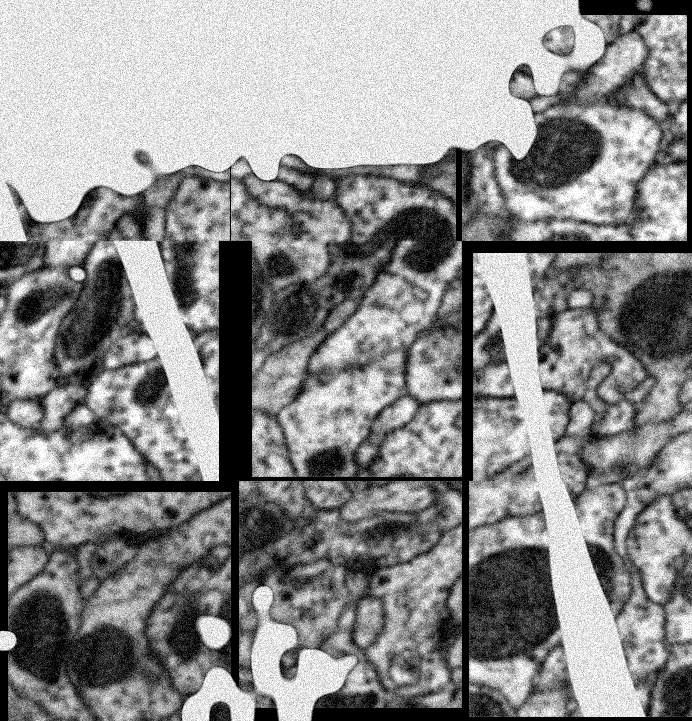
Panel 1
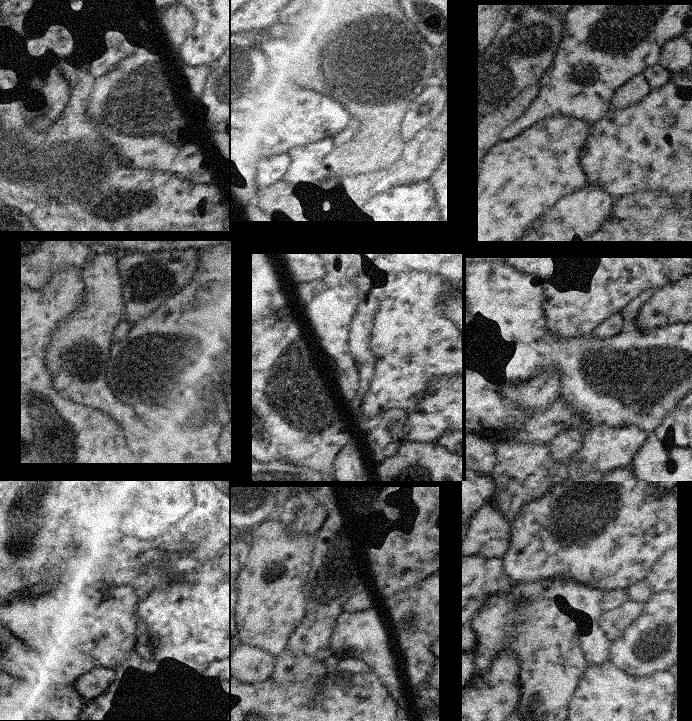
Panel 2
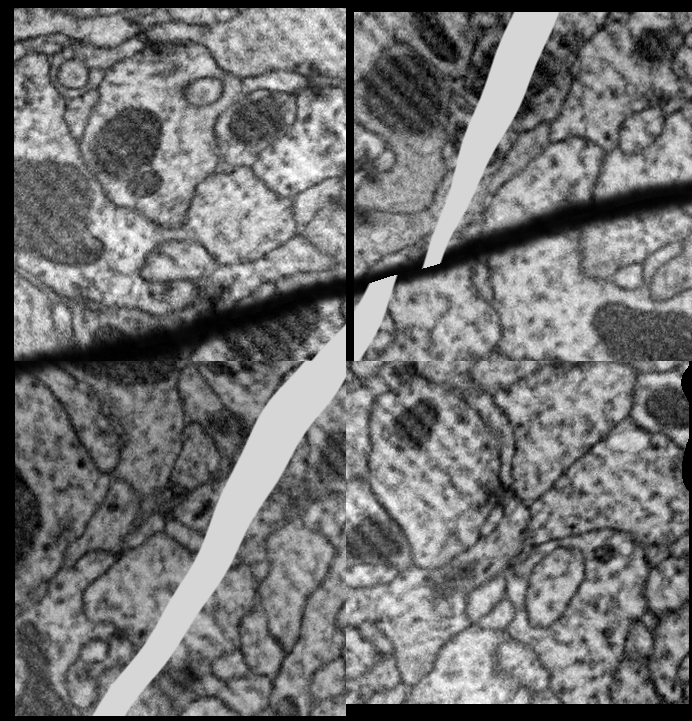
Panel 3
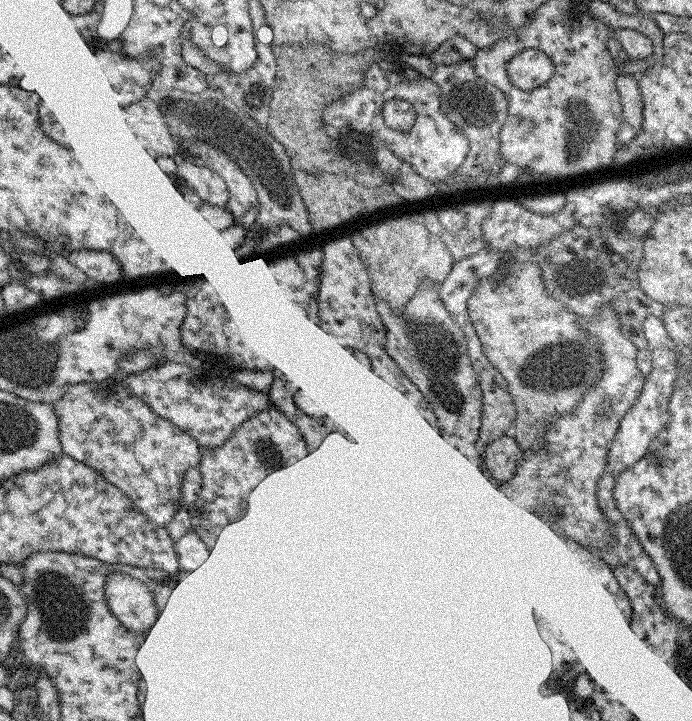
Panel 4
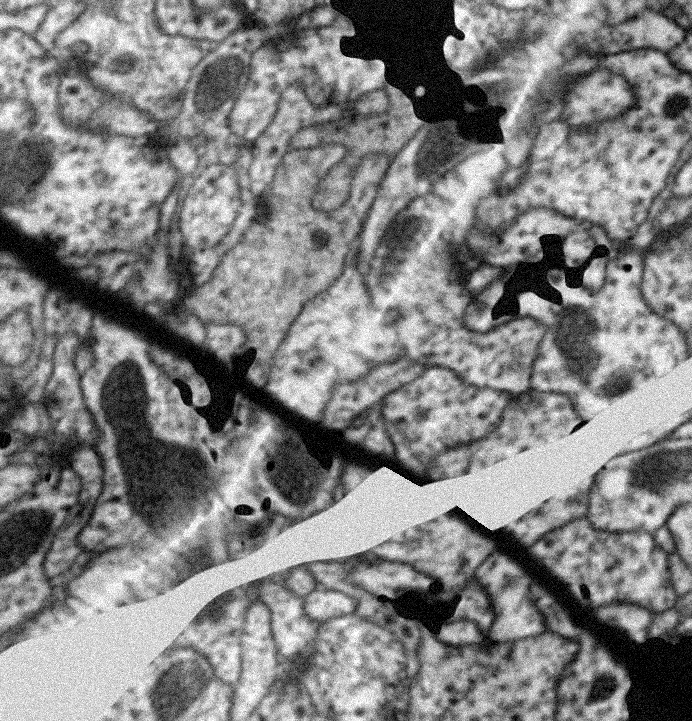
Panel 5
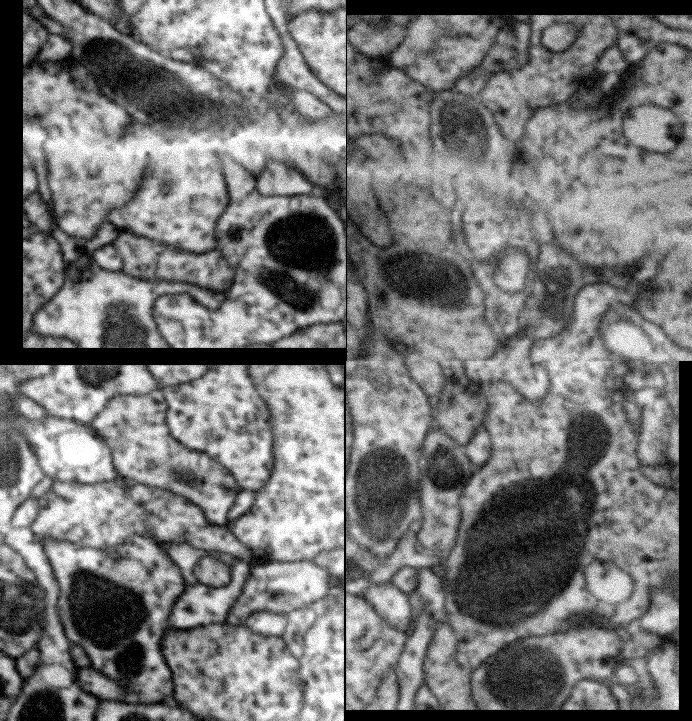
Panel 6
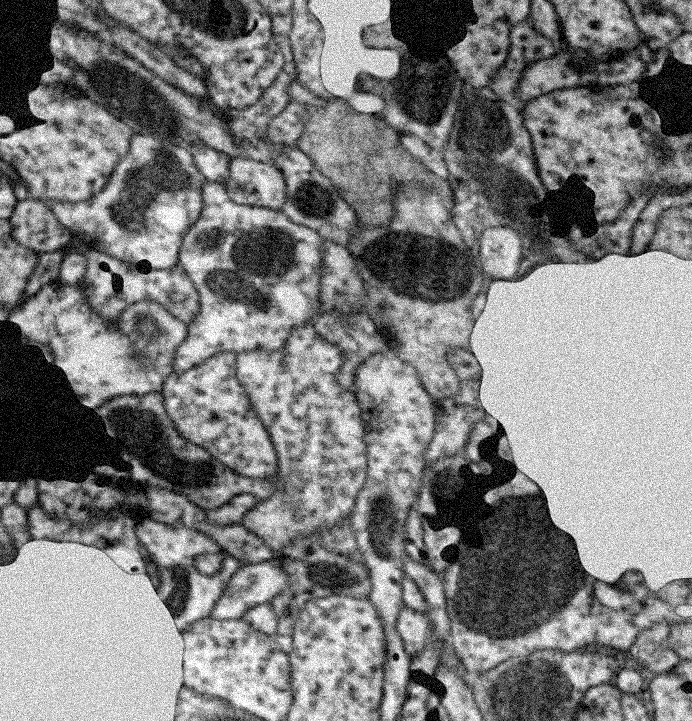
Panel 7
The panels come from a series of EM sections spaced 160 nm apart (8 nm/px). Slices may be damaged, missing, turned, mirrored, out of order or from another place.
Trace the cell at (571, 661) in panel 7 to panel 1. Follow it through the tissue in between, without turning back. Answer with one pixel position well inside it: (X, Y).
(407, 658)

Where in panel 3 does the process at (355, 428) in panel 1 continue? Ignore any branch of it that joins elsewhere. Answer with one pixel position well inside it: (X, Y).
(553, 191)

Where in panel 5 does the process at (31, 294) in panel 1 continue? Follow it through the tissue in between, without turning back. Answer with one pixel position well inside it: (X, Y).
(258, 668)

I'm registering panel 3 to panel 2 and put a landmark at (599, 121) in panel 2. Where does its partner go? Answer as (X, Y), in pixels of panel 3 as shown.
(629, 153)

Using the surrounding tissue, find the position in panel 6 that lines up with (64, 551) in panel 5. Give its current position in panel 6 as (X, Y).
(633, 595)

